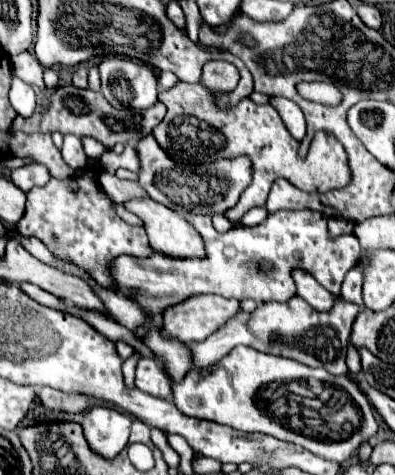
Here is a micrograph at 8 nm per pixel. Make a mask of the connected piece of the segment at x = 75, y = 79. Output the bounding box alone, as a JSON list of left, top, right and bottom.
[72,65,88,89]

